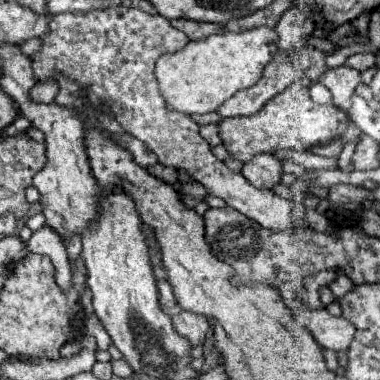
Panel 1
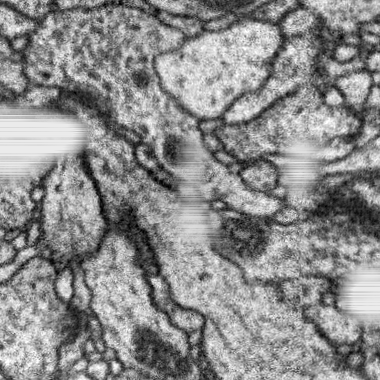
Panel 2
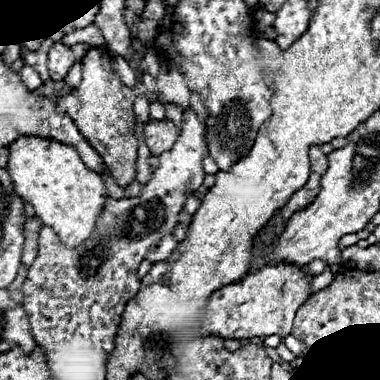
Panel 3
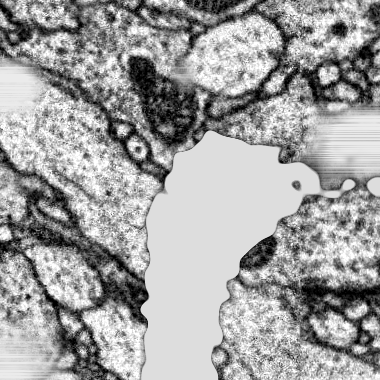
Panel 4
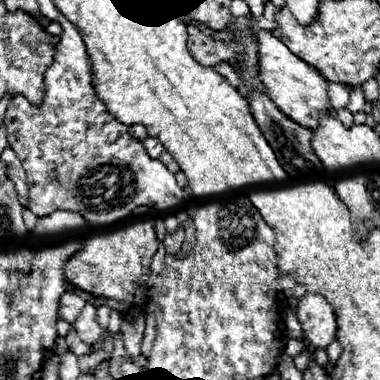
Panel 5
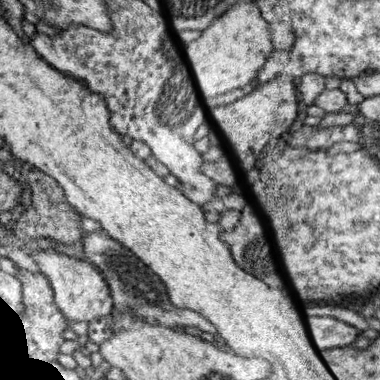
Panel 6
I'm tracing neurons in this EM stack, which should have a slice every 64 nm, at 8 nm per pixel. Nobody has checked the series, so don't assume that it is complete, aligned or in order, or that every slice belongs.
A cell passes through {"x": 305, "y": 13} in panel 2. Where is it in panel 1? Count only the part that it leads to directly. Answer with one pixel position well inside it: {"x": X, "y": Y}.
{"x": 290, "y": 30}

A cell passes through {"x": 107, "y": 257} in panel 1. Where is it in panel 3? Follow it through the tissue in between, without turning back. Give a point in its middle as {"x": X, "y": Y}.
{"x": 357, "y": 179}

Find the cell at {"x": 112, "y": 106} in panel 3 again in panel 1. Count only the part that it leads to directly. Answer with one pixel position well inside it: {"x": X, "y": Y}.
{"x": 292, "y": 121}

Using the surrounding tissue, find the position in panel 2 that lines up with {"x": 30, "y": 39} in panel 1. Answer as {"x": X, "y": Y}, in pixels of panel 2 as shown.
{"x": 28, "y": 39}

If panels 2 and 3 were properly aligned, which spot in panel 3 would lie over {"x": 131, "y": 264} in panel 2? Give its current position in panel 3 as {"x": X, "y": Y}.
{"x": 278, "y": 228}

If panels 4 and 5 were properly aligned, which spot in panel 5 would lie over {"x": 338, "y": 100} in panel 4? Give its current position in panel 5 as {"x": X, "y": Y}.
{"x": 95, "y": 318}

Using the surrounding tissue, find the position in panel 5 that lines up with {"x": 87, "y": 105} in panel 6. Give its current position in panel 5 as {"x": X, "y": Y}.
{"x": 124, "y": 92}

